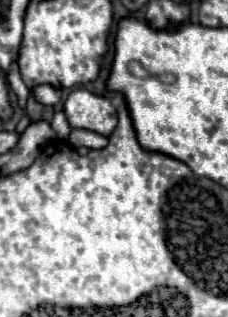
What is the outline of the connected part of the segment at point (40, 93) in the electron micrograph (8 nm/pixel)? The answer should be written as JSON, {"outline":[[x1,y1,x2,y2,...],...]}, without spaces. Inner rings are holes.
{"outline":[[37,86,37,88,33,88,33,94,35,94,35,98,37,98,41,104,51,104,51,106,55,106,55,104,59,104,59,100,61,100,59,90,53,88,53,86]]}

